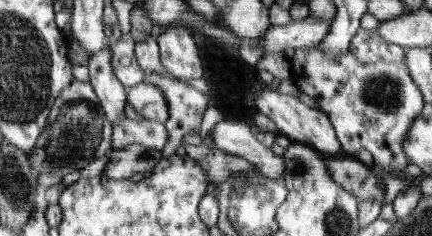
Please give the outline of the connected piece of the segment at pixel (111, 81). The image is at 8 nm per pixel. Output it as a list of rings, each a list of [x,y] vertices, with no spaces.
[[[110,46],[98,50],[89,58],[89,80],[98,100],[106,113],[106,117],[114,124],[118,117],[126,117],[126,87],[114,75],[112,69],[112,49]]]

